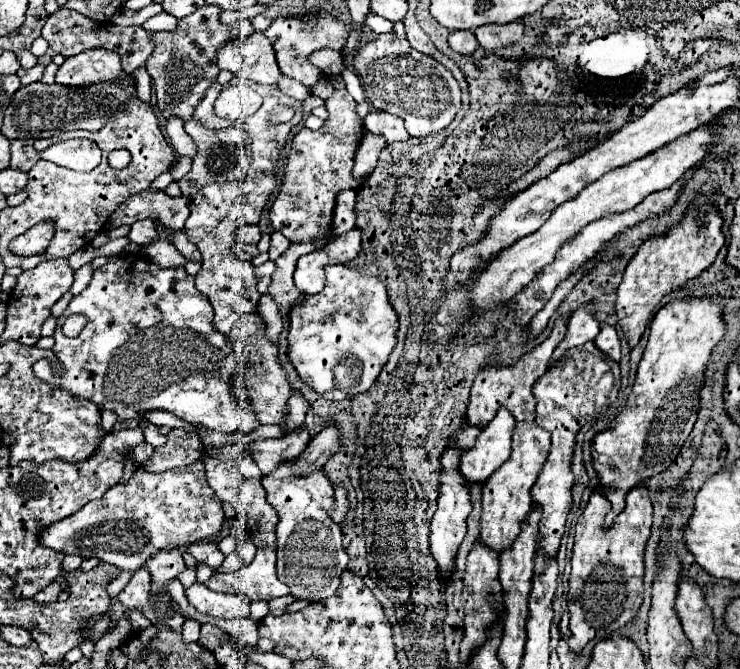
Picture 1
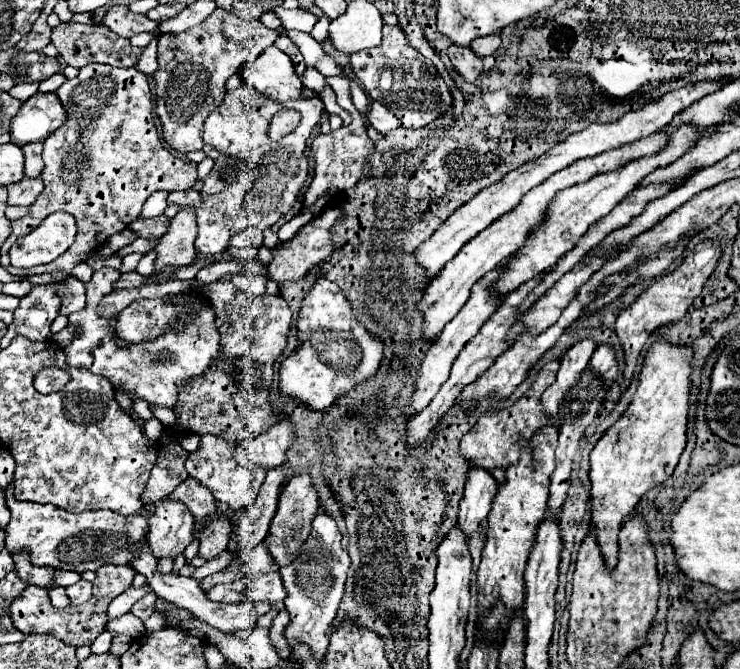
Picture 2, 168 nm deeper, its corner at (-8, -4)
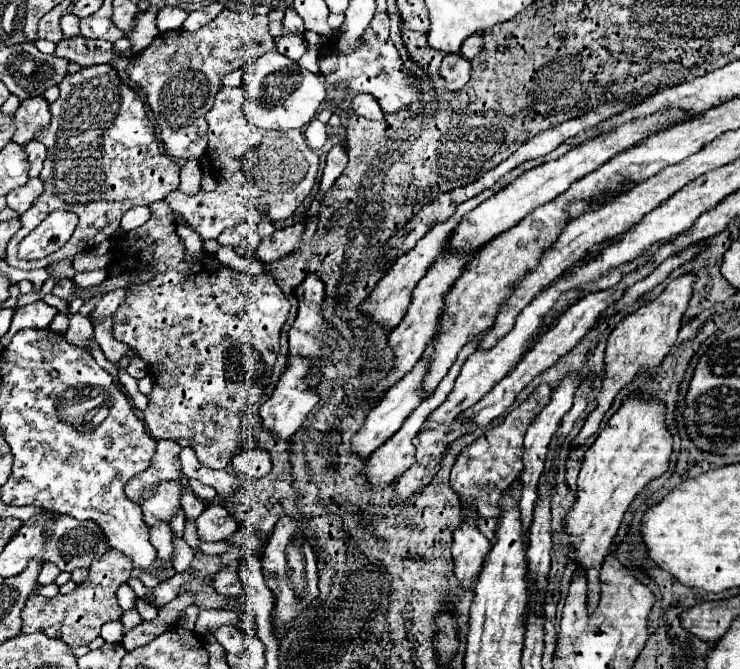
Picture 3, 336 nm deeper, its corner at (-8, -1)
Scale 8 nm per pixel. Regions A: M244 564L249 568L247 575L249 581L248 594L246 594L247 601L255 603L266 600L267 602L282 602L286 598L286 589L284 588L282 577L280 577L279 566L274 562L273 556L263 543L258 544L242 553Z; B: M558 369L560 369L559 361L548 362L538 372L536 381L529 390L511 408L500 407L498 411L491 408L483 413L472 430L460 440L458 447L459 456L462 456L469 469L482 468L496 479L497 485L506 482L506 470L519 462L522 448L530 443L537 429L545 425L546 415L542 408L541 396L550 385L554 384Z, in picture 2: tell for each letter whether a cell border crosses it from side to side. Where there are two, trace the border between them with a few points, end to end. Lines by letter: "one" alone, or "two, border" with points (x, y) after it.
A: one
B: one

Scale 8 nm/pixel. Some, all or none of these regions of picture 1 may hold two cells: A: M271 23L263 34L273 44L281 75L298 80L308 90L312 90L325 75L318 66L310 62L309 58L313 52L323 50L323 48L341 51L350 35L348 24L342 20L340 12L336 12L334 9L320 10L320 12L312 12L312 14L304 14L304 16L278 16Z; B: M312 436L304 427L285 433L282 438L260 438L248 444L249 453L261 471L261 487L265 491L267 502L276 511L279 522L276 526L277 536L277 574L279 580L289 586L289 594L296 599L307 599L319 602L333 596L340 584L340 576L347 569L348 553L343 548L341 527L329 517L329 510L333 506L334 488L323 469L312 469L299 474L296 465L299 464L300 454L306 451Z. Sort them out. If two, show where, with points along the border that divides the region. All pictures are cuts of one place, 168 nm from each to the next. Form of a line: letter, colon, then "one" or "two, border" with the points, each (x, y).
A: one
B: two, border (298, 458), (280, 461), (267, 473), (261, 475)

